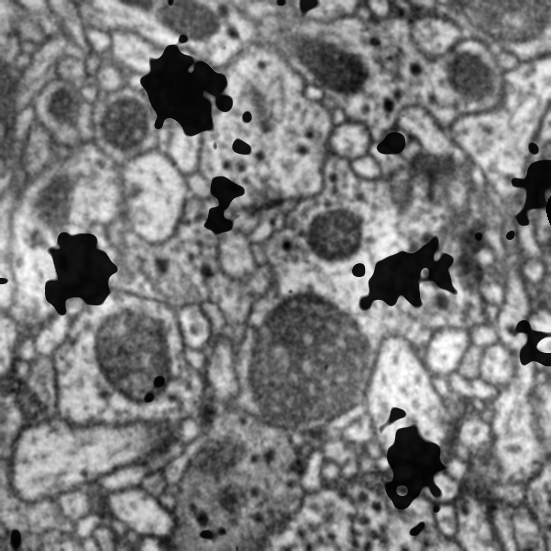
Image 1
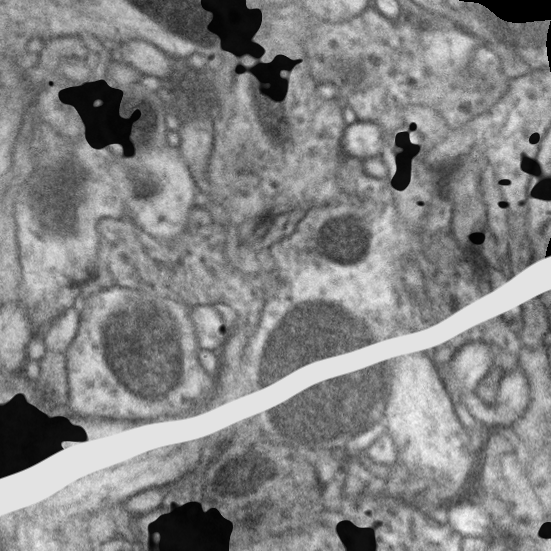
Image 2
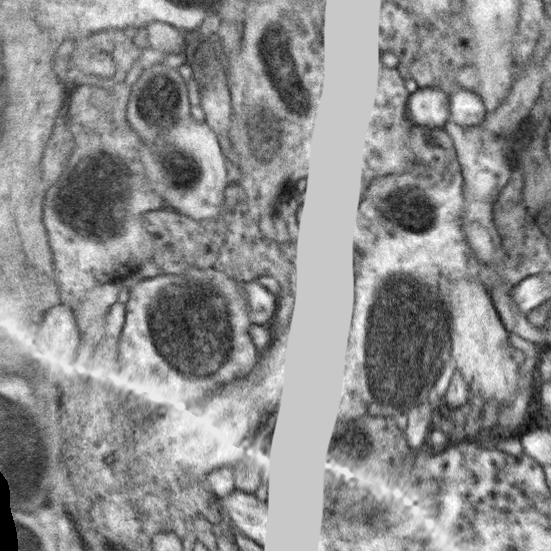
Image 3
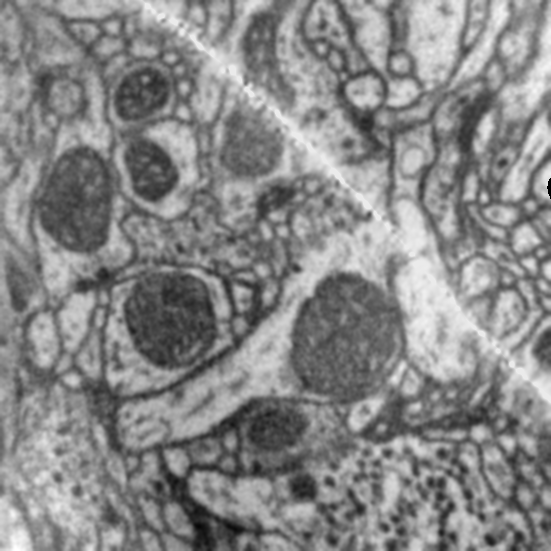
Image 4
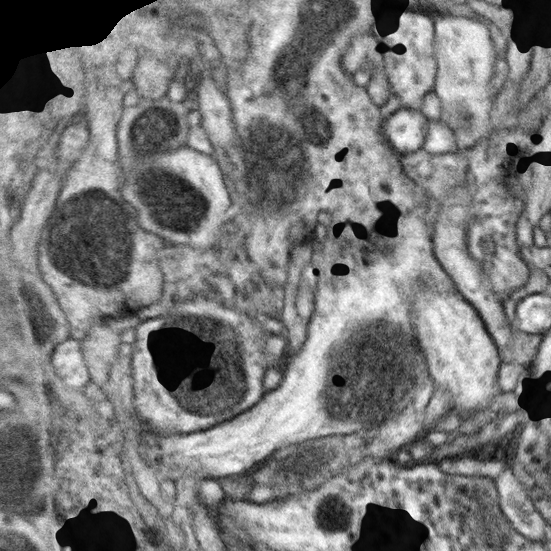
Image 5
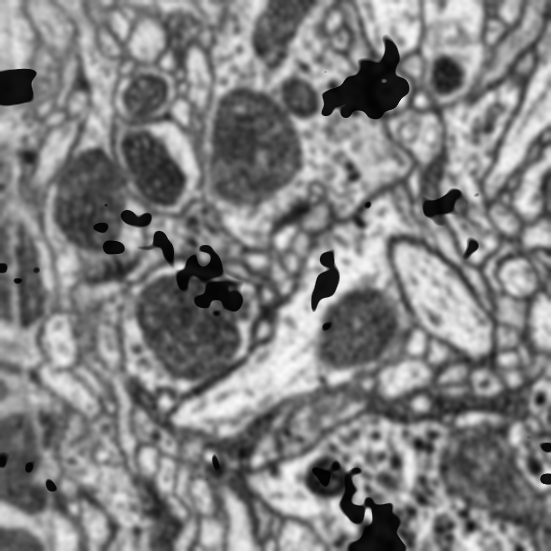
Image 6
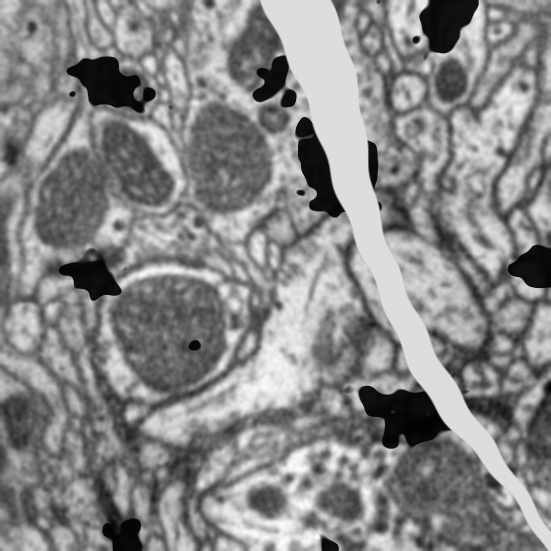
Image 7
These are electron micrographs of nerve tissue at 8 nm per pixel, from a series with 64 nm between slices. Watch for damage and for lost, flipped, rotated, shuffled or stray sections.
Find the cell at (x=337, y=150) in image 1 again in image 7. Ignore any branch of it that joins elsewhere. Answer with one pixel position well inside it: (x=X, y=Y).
(x=407, y=92)

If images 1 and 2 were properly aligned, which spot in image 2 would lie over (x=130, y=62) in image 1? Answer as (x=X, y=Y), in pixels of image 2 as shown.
(x=141, y=65)

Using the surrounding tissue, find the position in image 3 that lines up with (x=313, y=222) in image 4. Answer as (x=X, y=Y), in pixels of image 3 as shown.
(x=367, y=230)

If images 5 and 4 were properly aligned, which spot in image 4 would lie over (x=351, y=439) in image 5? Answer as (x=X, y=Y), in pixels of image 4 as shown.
(x=324, y=409)

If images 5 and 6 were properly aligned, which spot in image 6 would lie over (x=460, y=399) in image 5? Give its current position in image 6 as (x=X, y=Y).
(x=461, y=355)

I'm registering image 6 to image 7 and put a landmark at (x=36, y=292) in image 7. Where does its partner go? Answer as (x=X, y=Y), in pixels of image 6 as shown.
(x=71, y=301)

